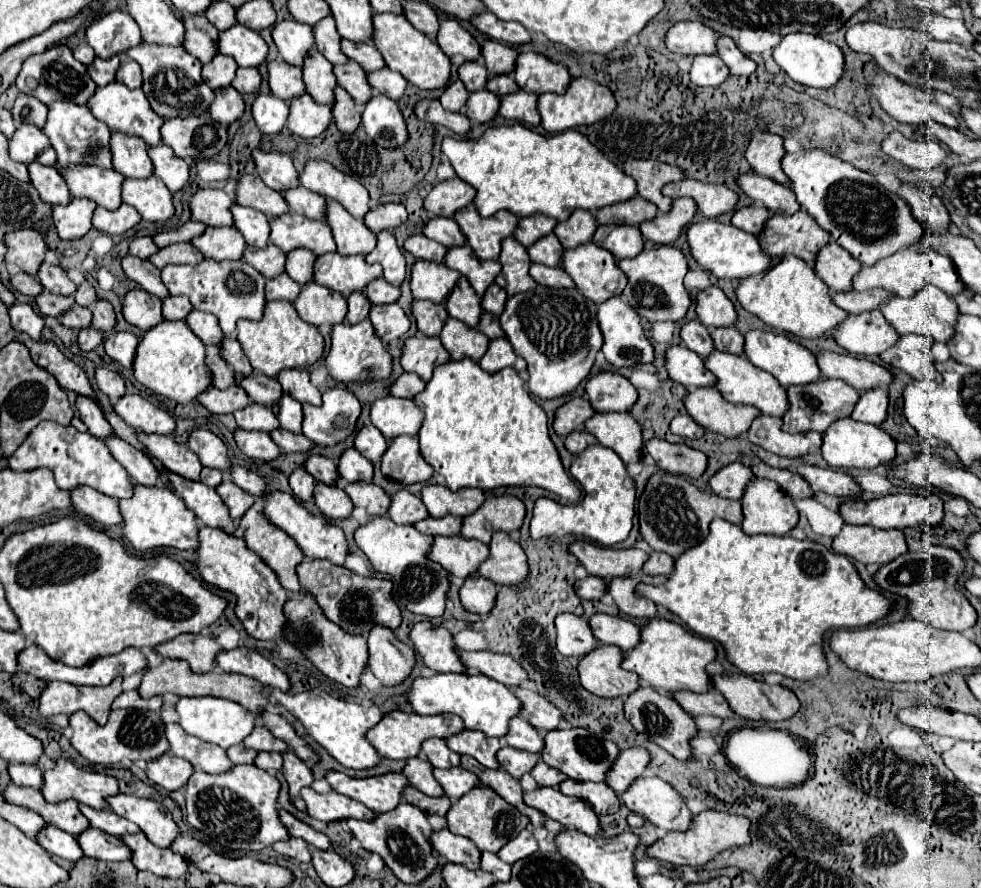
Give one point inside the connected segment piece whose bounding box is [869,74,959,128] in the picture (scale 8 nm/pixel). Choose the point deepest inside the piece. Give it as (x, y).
(905, 103)

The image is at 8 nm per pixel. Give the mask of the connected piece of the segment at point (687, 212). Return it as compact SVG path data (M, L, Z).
M677 198L673 200L673 206L665 214L657 214L653 220L645 220L645 224L639 226L645 240L651 240L655 244L671 244L679 238L683 226L689 224L697 210L697 204L693 198Z

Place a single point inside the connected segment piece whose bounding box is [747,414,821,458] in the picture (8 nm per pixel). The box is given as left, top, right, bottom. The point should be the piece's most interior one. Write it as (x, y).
(767, 432)

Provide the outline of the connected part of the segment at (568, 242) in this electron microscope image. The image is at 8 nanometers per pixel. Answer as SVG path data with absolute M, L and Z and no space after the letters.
M577 208L577 212L569 216L569 220L563 220L557 224L553 234L561 240L563 248L577 248L589 242L595 230L597 230L595 216L591 212L581 212L581 208Z

